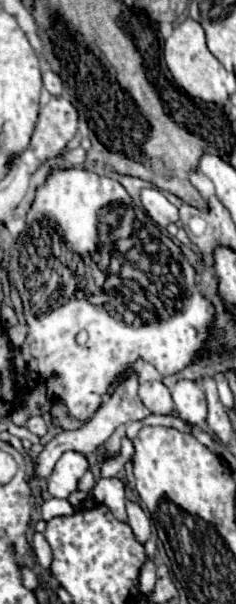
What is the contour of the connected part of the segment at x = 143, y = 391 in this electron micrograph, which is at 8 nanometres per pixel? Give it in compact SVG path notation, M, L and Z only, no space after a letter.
M161 380L139 384L139 398L155 414L167 414L173 410L169 388Z

